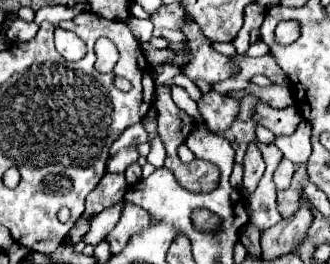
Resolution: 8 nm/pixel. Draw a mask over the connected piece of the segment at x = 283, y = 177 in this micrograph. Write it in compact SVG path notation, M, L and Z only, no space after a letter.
M282 159L282 161L278 163L278 167L276 167L276 171L274 171L274 183L276 183L276 189L278 189L278 191L280 191L280 189L286 189L286 187L290 185L294 171L296 171L296 165L294 165L292 161Z

